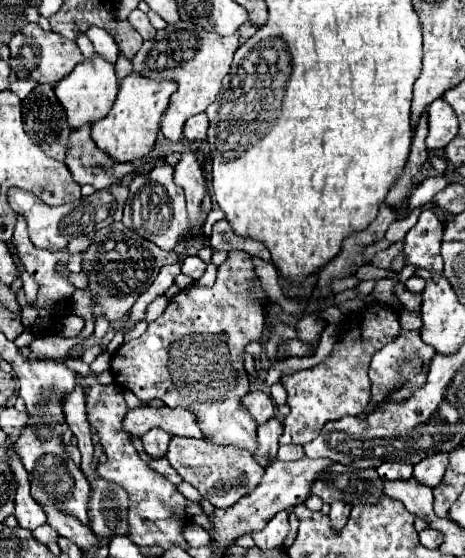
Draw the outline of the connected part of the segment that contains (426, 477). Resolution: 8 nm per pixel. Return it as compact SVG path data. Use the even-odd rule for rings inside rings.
M436 452L436 456L426 456L420 464L414 466L414 478L418 482L434 488L440 484L446 466L448 466L448 454Z

